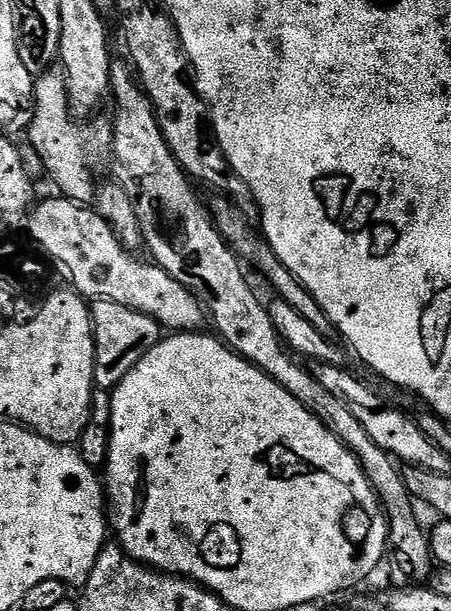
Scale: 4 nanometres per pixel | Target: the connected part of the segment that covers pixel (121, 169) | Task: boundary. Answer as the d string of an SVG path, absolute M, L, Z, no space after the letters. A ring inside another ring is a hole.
M126 63L111 65L110 95L115 95L115 120L111 130L111 168L115 171L114 183L120 184L129 194L135 212L153 212L155 224L153 230L163 244L154 263L164 268L185 290L189 290L203 305L204 313L215 323L214 331L232 352L238 352L244 360L258 366L269 374L305 410L309 410L327 427L338 440L355 455L363 467L363 473L369 478L373 490L379 495L379 503L384 505L389 529L389 564L395 569L391 572L391 584L396 588L406 588L412 582L427 582L432 579L433 553L428 533L423 532L419 520L415 517L416 501L409 494L403 481L400 465L392 455L369 438L368 431L356 415L336 395L321 386L309 367L302 368L300 361L285 347L273 326L268 312L268 305L259 301L257 293L251 289L247 276L243 273L244 265L235 251L226 244L222 234L215 228L205 204L195 197L192 181L183 167L175 161L165 138L161 134L159 118L151 99L144 92L136 73ZM163 224L162 227L160 225ZM167 228L167 231L164 231ZM219 331L219 332L218 332Z

